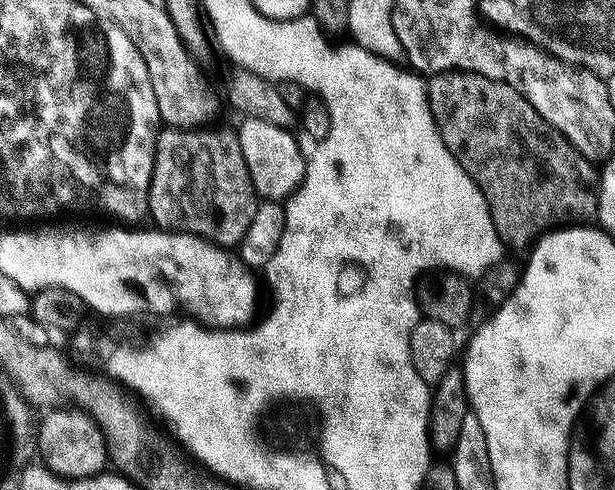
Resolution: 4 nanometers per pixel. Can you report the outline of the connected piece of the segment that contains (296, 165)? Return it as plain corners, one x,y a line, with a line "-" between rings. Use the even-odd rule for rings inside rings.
252,118
243,120
241,128
236,129
236,134
241,153
247,162
247,170
251,174
253,189
261,200
284,201
301,185
301,179
305,176
306,153
301,153
301,148
290,129

